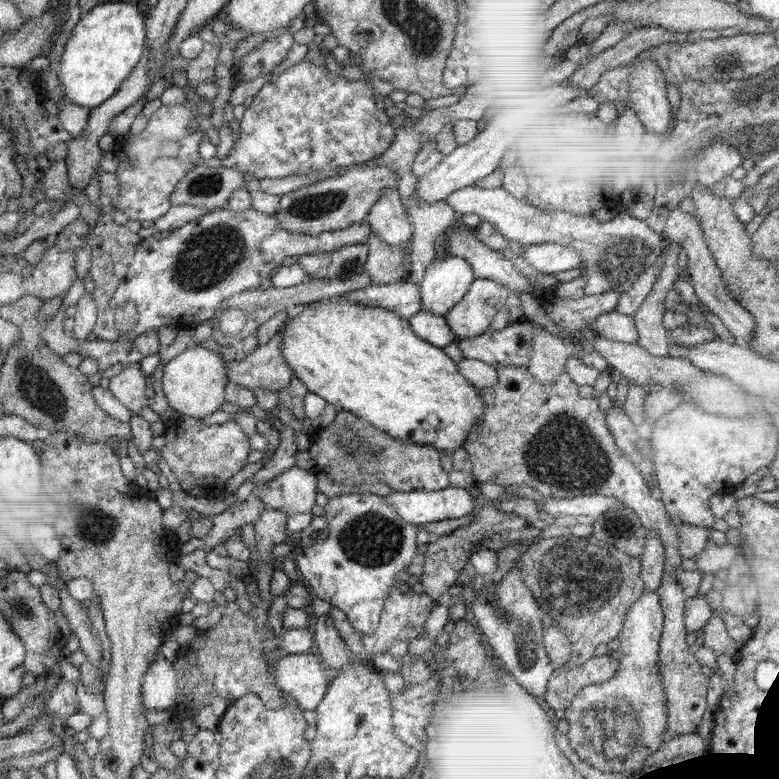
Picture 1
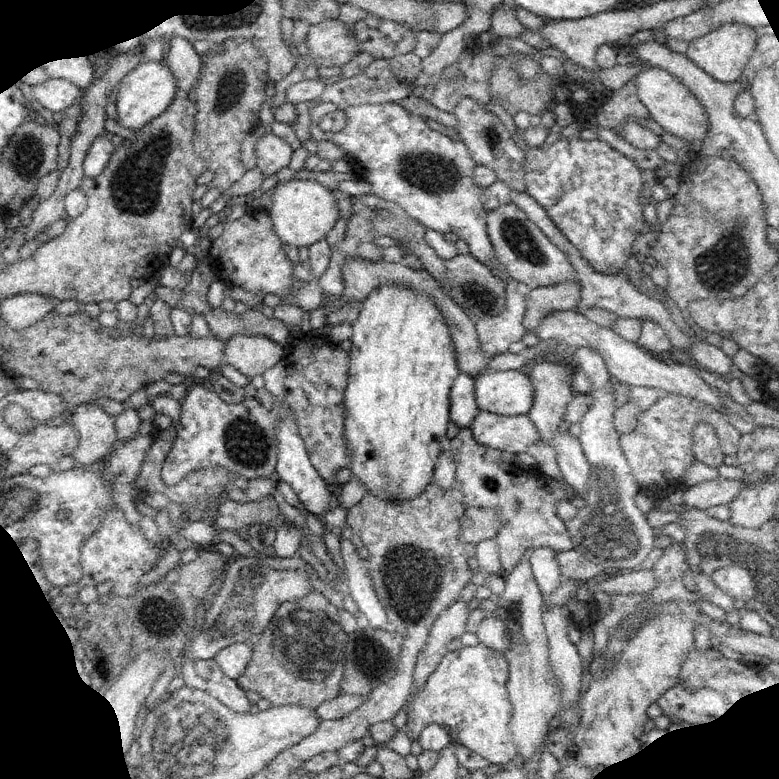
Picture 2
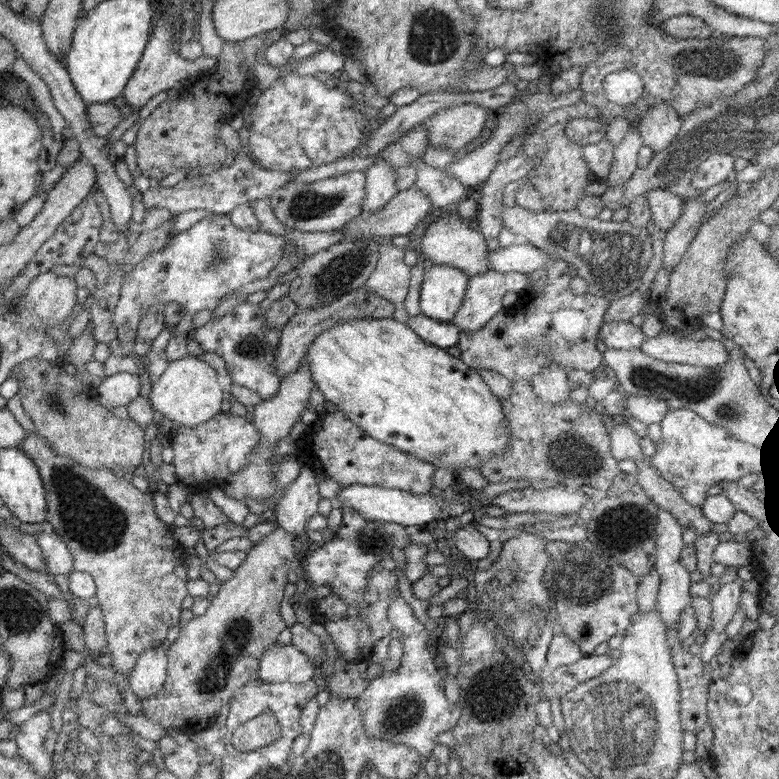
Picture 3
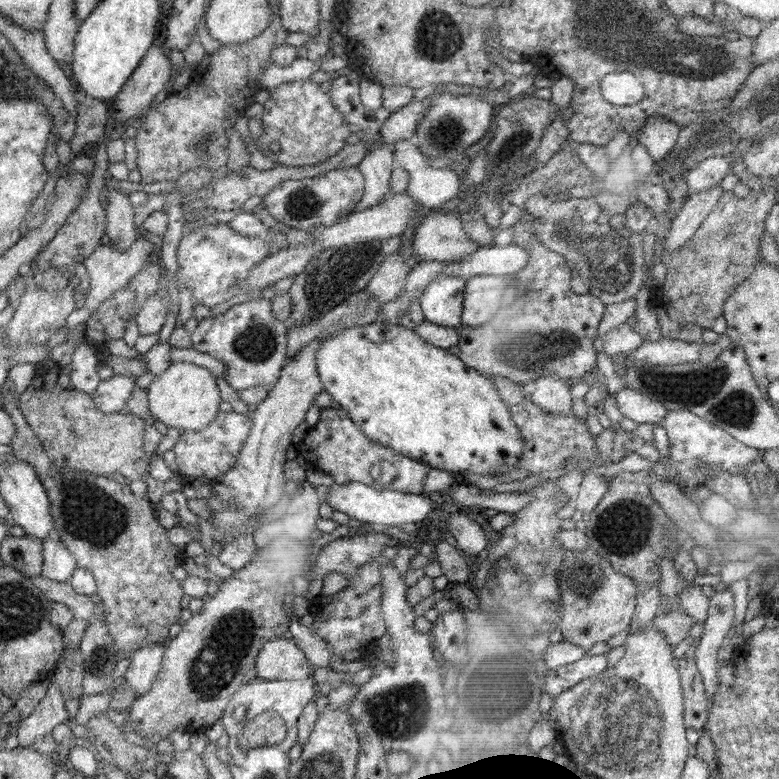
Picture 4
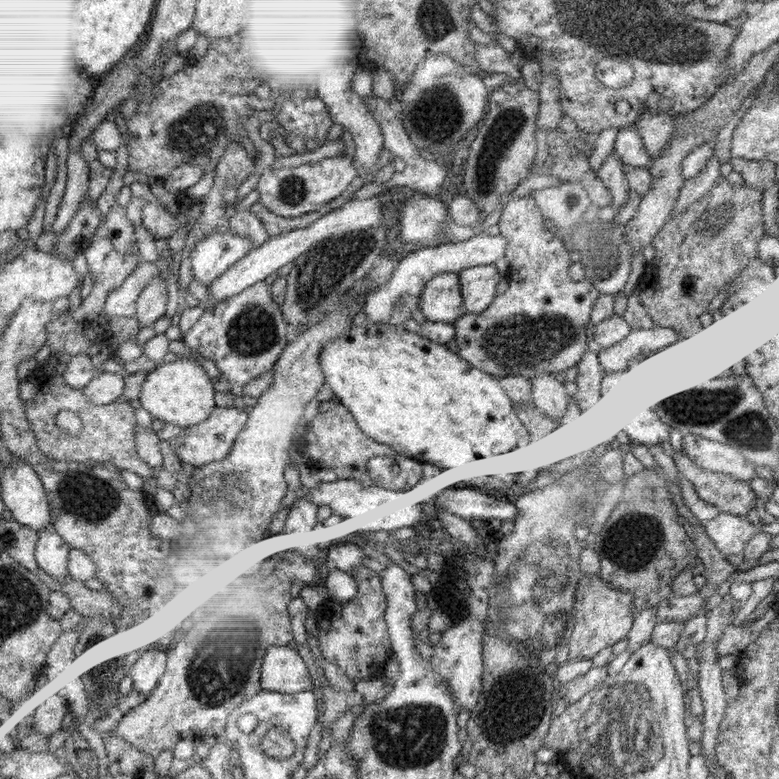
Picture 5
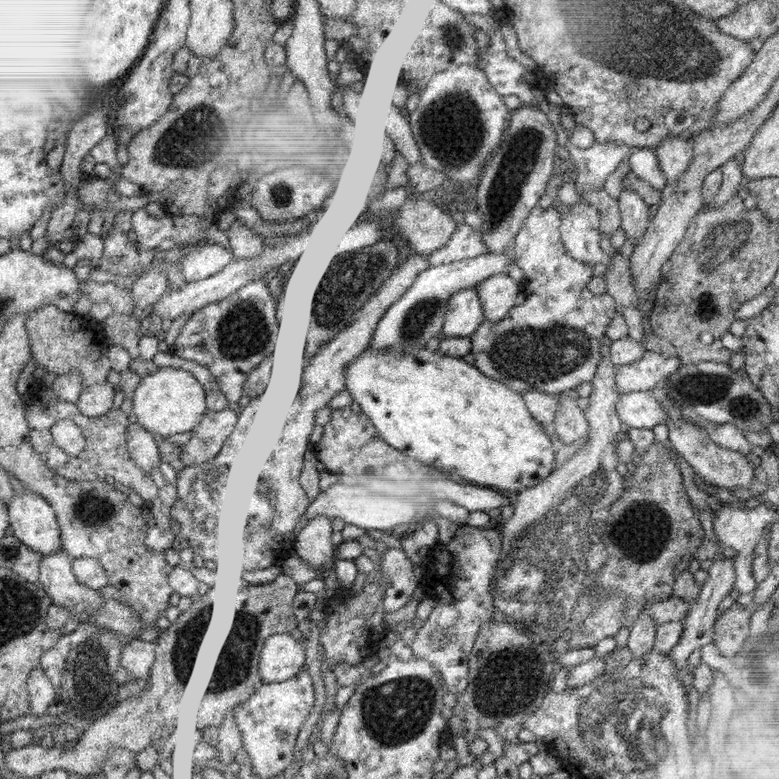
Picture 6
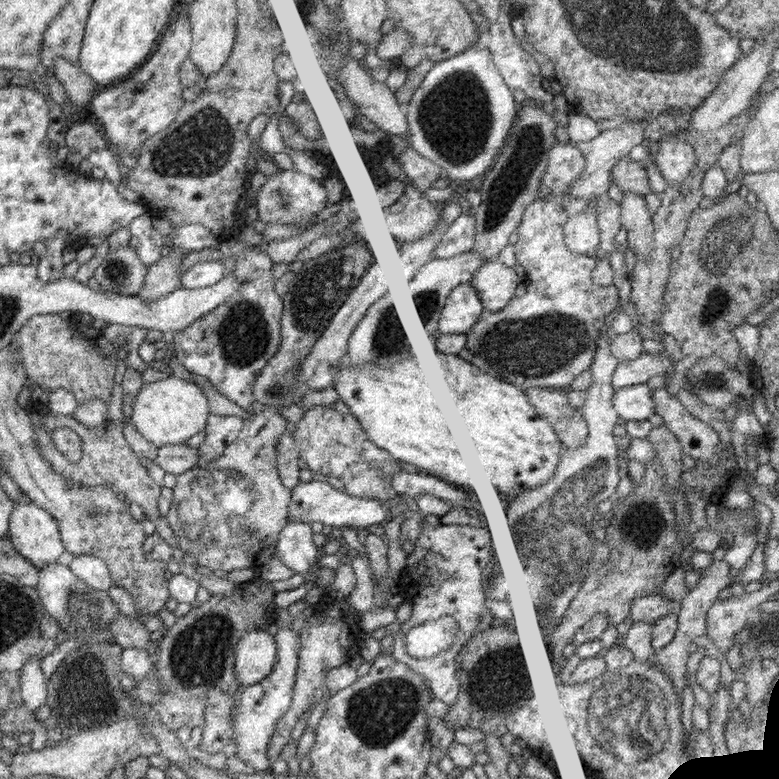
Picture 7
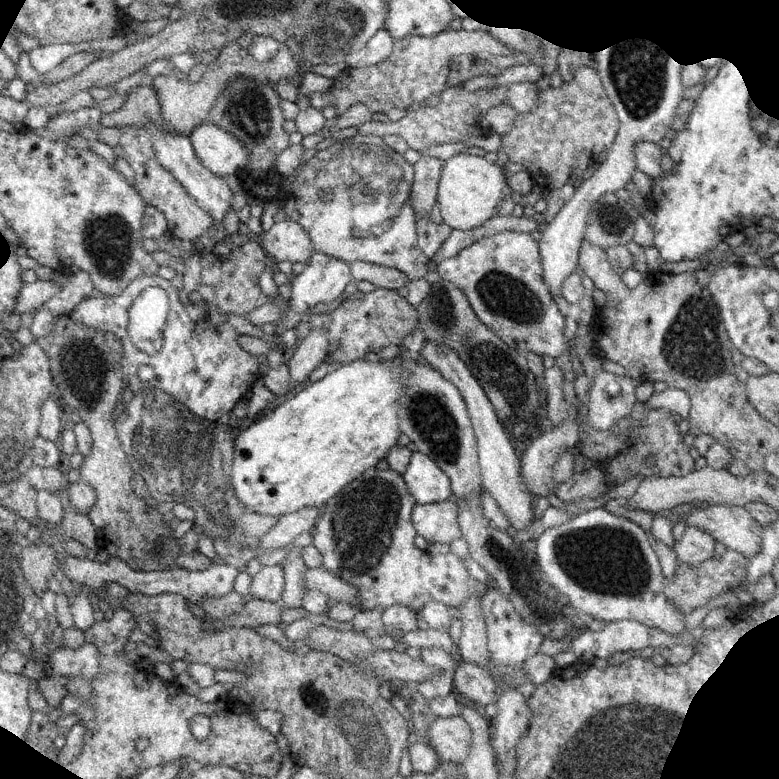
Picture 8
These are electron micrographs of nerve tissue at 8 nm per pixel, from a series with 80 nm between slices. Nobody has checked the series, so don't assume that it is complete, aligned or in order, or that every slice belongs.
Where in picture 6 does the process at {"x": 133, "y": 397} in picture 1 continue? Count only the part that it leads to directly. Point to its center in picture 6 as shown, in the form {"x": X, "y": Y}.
{"x": 96, "y": 400}

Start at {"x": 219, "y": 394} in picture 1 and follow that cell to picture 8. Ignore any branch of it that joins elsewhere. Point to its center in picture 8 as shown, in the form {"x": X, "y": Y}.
{"x": 470, "y": 187}

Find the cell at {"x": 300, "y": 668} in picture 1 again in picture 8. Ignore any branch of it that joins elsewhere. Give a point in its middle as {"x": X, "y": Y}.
{"x": 219, "y": 153}

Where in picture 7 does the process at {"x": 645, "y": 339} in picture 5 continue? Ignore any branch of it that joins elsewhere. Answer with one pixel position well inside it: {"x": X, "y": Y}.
{"x": 627, "y": 374}

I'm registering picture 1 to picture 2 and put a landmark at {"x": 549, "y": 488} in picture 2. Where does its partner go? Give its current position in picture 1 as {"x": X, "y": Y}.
{"x": 549, "y": 291}

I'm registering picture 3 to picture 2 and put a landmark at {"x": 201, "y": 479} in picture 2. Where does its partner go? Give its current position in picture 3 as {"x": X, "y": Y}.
{"x": 385, "y": 598}

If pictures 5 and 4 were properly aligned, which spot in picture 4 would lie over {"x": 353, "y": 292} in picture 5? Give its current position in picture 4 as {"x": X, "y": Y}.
{"x": 358, "y": 301}

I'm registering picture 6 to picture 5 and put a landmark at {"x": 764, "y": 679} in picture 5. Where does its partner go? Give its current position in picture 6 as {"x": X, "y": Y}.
{"x": 772, "y": 680}

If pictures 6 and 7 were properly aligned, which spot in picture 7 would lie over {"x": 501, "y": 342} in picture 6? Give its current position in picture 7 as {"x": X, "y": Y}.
{"x": 497, "y": 335}

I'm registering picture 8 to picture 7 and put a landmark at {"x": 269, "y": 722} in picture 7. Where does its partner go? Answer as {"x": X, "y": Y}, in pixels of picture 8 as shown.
{"x": 150, "y": 139}

